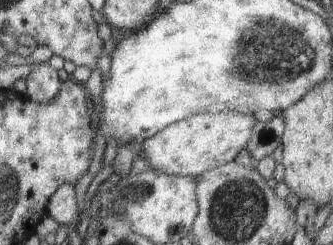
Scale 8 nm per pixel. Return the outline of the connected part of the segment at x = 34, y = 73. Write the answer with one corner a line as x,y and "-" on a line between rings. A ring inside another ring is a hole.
47,62
35,64
25,79
27,82
26,95
37,104
55,102
64,78
63,73
55,71

